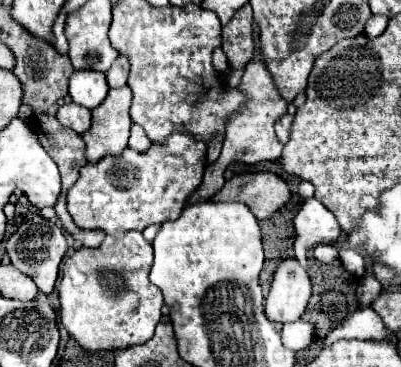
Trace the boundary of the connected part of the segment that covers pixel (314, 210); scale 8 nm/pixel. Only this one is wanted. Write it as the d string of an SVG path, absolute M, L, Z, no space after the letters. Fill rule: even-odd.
M317 198L305 200L293 222L297 232L297 238L295 238L297 260L305 258L307 246L313 246L317 242L335 242L341 234L341 228L335 216Z

